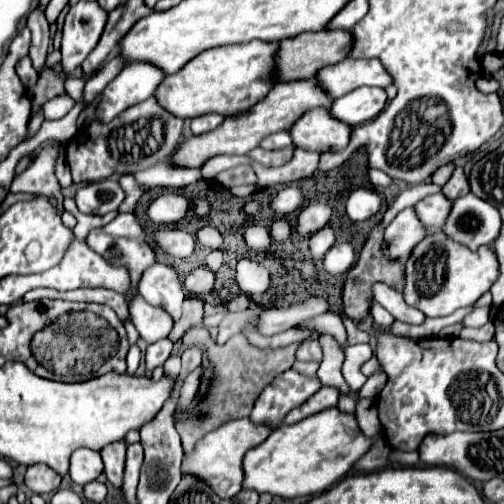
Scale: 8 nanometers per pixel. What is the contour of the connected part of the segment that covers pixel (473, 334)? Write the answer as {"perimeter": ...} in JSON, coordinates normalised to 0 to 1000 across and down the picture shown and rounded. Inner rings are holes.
{"perimeter":[[[964,641],[960,649],[952,653],[937,653],[937,649],[925,649],[913,657],[913,669],[917,673],[933,673],[933,677],[972,677],[980,669],[980,645],[976,641]]]}

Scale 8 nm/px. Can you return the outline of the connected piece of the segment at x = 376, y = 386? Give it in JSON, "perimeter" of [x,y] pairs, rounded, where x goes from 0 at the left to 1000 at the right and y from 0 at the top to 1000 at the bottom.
{"perimeter":[[[742,740],[738,748],[730,748],[722,768],[710,776],[710,788],[714,792],[746,792],[746,784],[758,776],[762,764],[766,764],[766,748],[750,748],[750,740]]]}

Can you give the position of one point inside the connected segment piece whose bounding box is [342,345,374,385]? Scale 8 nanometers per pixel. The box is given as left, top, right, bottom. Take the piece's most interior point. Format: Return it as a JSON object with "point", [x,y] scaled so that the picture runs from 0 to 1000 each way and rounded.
{"point":[704,702]}

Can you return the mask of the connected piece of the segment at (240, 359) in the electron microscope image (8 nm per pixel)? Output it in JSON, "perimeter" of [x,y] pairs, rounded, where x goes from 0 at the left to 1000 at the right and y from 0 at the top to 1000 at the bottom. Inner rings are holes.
{"perimeter":[[[464,665],[444,685],[429,685],[417,673],[409,673],[405,692],[413,700],[413,712],[425,720],[429,744],[425,744],[425,760],[421,760],[413,784],[393,800],[393,815],[377,827],[357,827],[349,835],[349,851],[361,867],[365,895],[385,891],[393,871],[401,871],[409,859],[433,851],[437,843],[444,843],[460,831],[492,827],[504,808],[504,796],[520,780],[524,764],[532,764],[552,740],[563,740],[583,724],[583,716],[587,716],[583,700],[591,692],[591,681],[556,688],[556,692],[512,692],[512,688],[500,688],[484,665]]]}

